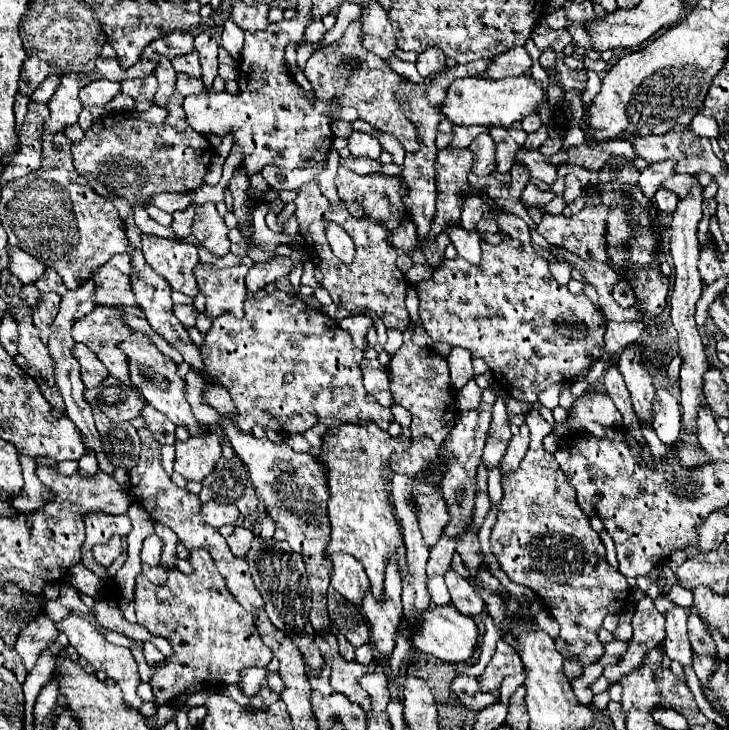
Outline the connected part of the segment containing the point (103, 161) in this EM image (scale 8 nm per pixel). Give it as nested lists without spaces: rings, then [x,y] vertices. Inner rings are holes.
[[[175,93],[173,97],[167,105],[169,115],[161,125],[111,113],[97,119],[93,127],[85,131],[85,137],[73,143],[75,167],[99,195],[119,195],[129,199],[131,205],[137,201],[145,205],[147,195],[163,191],[189,193],[203,185],[211,161],[211,145],[201,133],[195,133],[195,129],[187,125],[183,117],[183,95]]]

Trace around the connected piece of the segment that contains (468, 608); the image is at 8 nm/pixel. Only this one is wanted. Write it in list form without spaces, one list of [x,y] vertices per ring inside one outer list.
[[[449,569],[445,573],[445,581],[447,581],[447,589],[451,593],[451,603],[459,613],[475,617],[485,609],[485,601],[479,597],[479,593],[475,593],[475,589],[469,585],[469,581],[463,579],[459,573]]]

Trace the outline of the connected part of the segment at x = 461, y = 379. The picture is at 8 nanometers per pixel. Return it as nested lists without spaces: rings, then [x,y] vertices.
[[[453,349],[447,357],[449,371],[451,371],[451,385],[455,385],[455,391],[459,391],[469,379],[473,379],[473,365],[471,365],[471,353],[467,349]]]

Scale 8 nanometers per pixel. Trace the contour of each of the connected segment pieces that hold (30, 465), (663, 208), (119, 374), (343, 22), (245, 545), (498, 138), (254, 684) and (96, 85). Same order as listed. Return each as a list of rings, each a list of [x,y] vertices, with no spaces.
[[[21,455],[21,461],[23,461],[25,491],[19,497],[15,497],[15,501],[11,501],[11,505],[19,513],[33,513],[33,511],[41,509],[53,497],[53,493],[49,493],[47,487],[43,483],[39,483],[39,479],[35,477],[35,459]]]
[[[659,189],[659,191],[655,193],[655,205],[657,205],[657,209],[659,209],[661,213],[667,213],[667,215],[673,213],[675,207],[677,207],[677,201],[679,201],[679,197],[675,197],[673,191]]]
[[[97,305],[97,313],[89,313],[83,319],[77,319],[73,325],[73,339],[77,343],[85,343],[91,351],[95,351],[95,355],[103,361],[103,365],[107,367],[109,375],[129,383],[129,363],[127,363],[127,355],[119,349],[119,343],[125,341],[129,335],[133,335],[133,329],[121,319],[125,311],[117,309],[117,307],[109,307],[109,305]]]
[[[343,1],[343,5],[341,5],[339,11],[337,11],[337,23],[335,23],[335,27],[333,27],[331,31],[325,33],[323,45],[329,45],[329,43],[333,43],[335,39],[339,39],[341,33],[347,29],[347,23],[353,21],[353,19],[359,19],[361,15],[363,15],[363,7],[361,7],[361,5]]]
[[[235,527],[235,531],[227,537],[227,543],[229,543],[229,549],[233,551],[233,555],[245,557],[253,539],[255,539],[255,535],[253,535],[249,529],[245,529],[245,527]]]
[[[514,122],[509,128],[491,127],[489,135],[497,145],[497,153],[495,153],[497,171],[499,173],[509,173],[511,167],[513,167],[515,153],[525,143],[525,131],[522,129],[521,122]]]
[[[251,667],[247,669],[247,673],[243,673],[243,681],[239,683],[239,687],[247,695],[257,695],[263,687],[267,687],[267,677],[269,677],[267,667]]]
[[[107,79],[91,81],[79,93],[83,105],[107,105],[115,95],[121,93],[121,83],[113,83]]]

